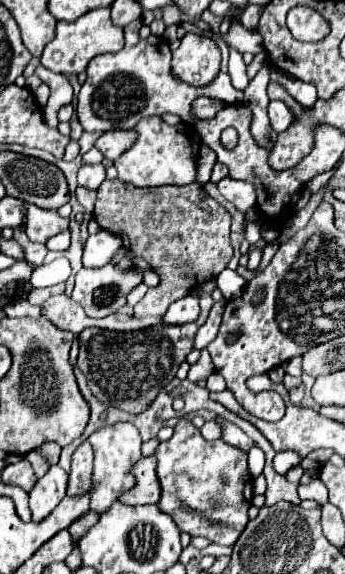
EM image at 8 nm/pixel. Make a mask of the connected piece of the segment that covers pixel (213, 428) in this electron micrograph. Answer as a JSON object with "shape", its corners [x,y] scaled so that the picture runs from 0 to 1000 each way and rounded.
{"shape":[[[617,730],[617,733],[600,733],[600,737],[583,744],[583,758],[612,768],[612,765],[641,765],[646,751],[641,751],[641,740]]]}

